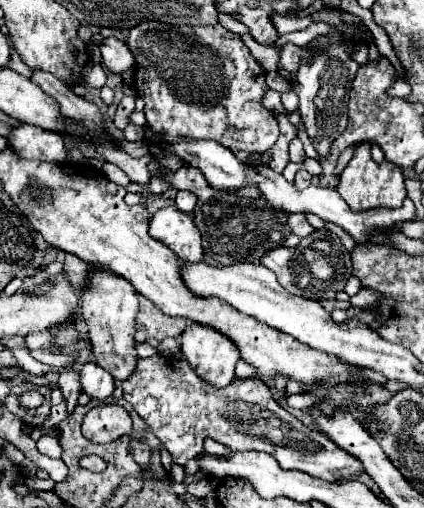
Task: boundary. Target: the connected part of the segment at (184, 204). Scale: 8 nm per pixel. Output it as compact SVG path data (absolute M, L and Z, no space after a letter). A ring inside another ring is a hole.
M178 192L178 196L176 196L176 206L178 206L180 210L184 210L186 214L194 210L196 202L198 202L198 196L192 194L192 192Z

